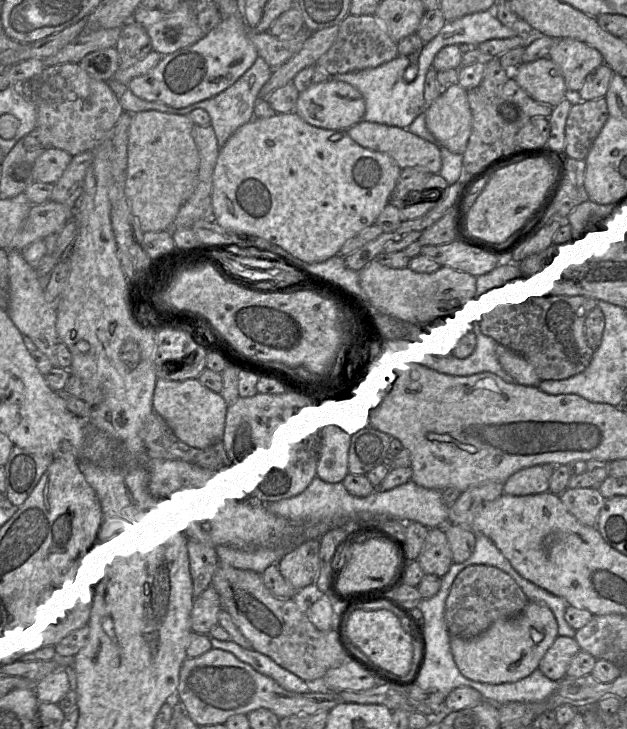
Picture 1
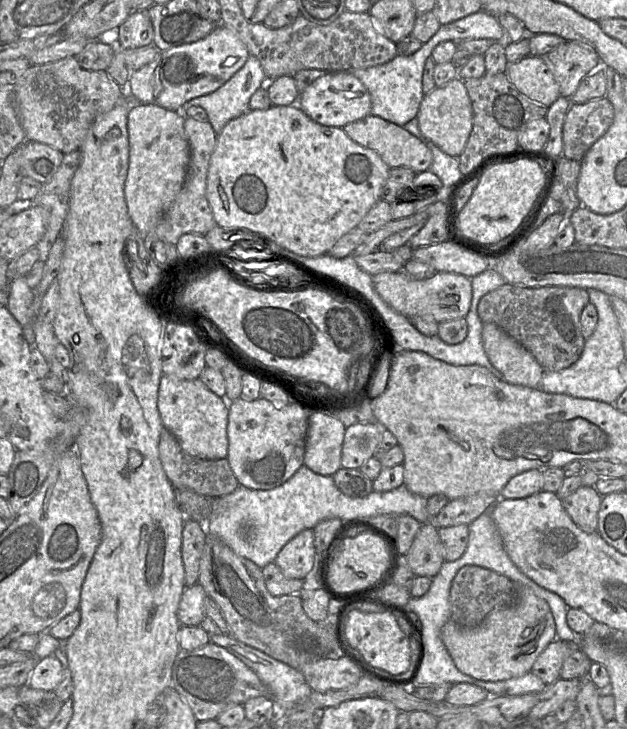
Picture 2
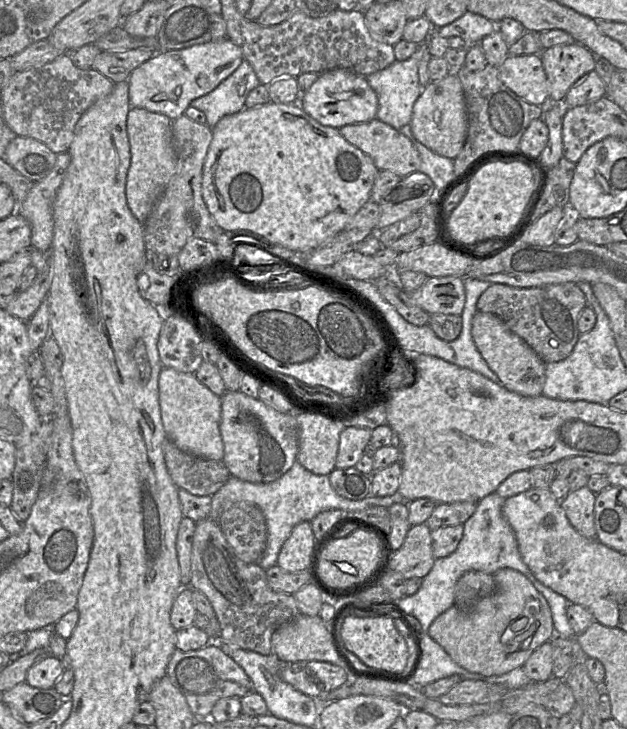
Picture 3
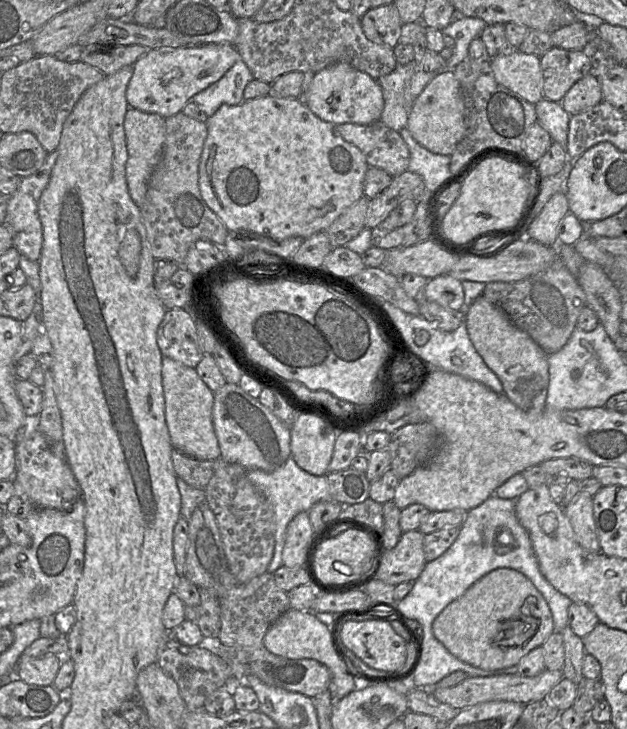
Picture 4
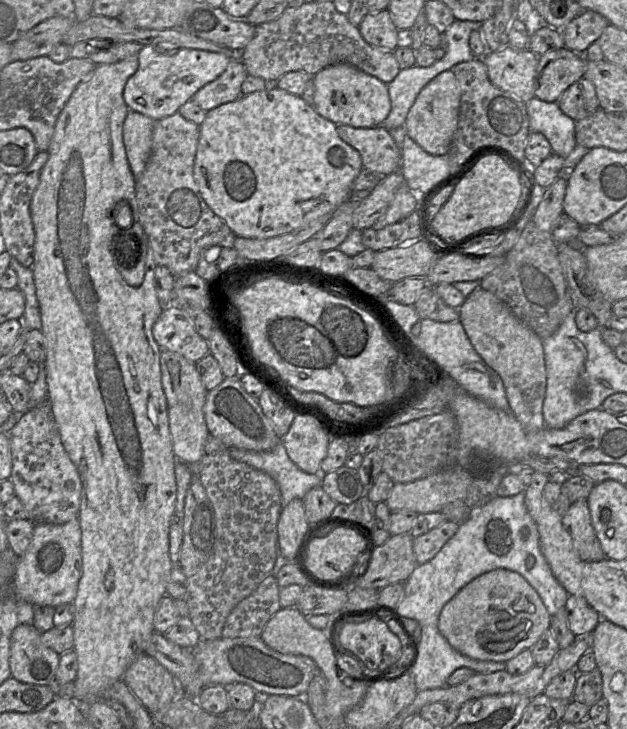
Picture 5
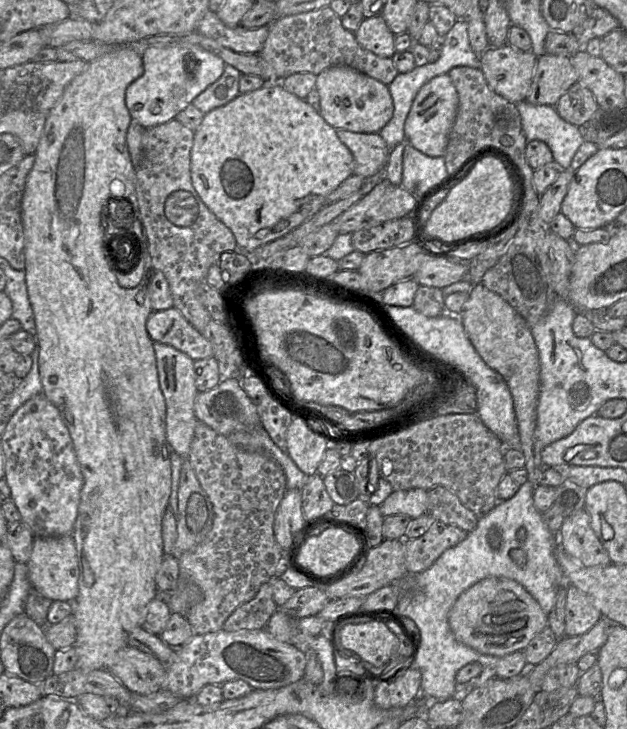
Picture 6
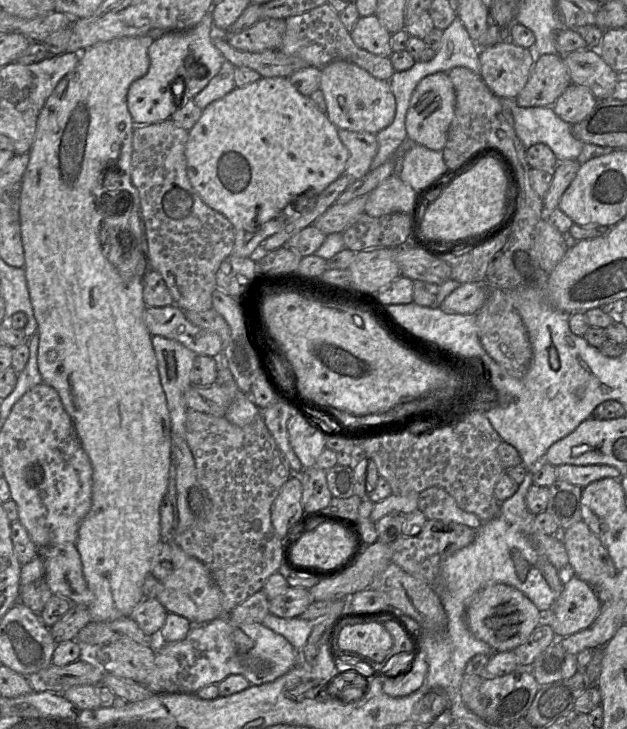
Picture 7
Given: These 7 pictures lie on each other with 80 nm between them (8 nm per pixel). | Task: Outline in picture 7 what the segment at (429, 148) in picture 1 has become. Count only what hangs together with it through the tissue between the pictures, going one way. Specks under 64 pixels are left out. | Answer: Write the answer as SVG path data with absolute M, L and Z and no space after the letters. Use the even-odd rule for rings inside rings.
M338 128L338 136L349 151L344 174L354 180L362 178L370 170L378 150L376 134Z

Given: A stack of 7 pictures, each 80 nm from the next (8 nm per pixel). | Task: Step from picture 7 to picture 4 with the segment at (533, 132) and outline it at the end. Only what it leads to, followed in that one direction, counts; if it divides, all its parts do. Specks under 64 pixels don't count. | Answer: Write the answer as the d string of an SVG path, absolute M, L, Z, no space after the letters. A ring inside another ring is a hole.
M542 99L535 104L537 122L550 134L552 141L560 144L565 150L568 140L568 129L571 115L561 103Z

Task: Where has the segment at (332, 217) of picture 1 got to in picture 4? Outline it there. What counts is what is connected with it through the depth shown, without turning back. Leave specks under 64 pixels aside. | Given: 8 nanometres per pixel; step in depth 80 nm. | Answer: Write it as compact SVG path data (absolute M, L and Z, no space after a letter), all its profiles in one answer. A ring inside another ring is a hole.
M272 93L239 105L222 104L206 121L208 135L204 143L199 165L199 187L202 198L232 232L251 232L274 240L291 237L309 238L313 234L326 231L335 219L350 205L364 196L363 183L369 168L364 154L356 146L345 141L337 130L337 125L318 118L299 98L282 98Z

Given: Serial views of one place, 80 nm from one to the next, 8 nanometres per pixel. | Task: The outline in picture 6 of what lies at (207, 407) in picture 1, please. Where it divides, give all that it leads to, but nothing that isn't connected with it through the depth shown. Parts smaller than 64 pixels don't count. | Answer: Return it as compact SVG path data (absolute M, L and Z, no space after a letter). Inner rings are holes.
M154 342L160 389L166 402L166 437L176 454L187 458L198 419L194 402L198 395L195 384L194 360L172 346Z

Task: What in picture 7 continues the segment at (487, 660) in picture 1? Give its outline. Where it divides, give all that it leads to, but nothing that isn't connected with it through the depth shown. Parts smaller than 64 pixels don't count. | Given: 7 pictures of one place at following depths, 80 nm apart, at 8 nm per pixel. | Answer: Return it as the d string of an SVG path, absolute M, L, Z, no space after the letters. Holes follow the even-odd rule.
M490 584L475 593L466 610L467 626L472 634L487 643L495 652L512 651L524 643L543 621L543 613L517 588Z

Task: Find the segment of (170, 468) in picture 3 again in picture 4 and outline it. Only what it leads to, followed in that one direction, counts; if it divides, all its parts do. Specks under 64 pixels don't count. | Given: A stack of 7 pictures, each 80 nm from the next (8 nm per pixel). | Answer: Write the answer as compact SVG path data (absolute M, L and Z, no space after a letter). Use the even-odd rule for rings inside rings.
M177 449L171 452L176 475L188 485L203 490L214 474L214 460L199 460Z

